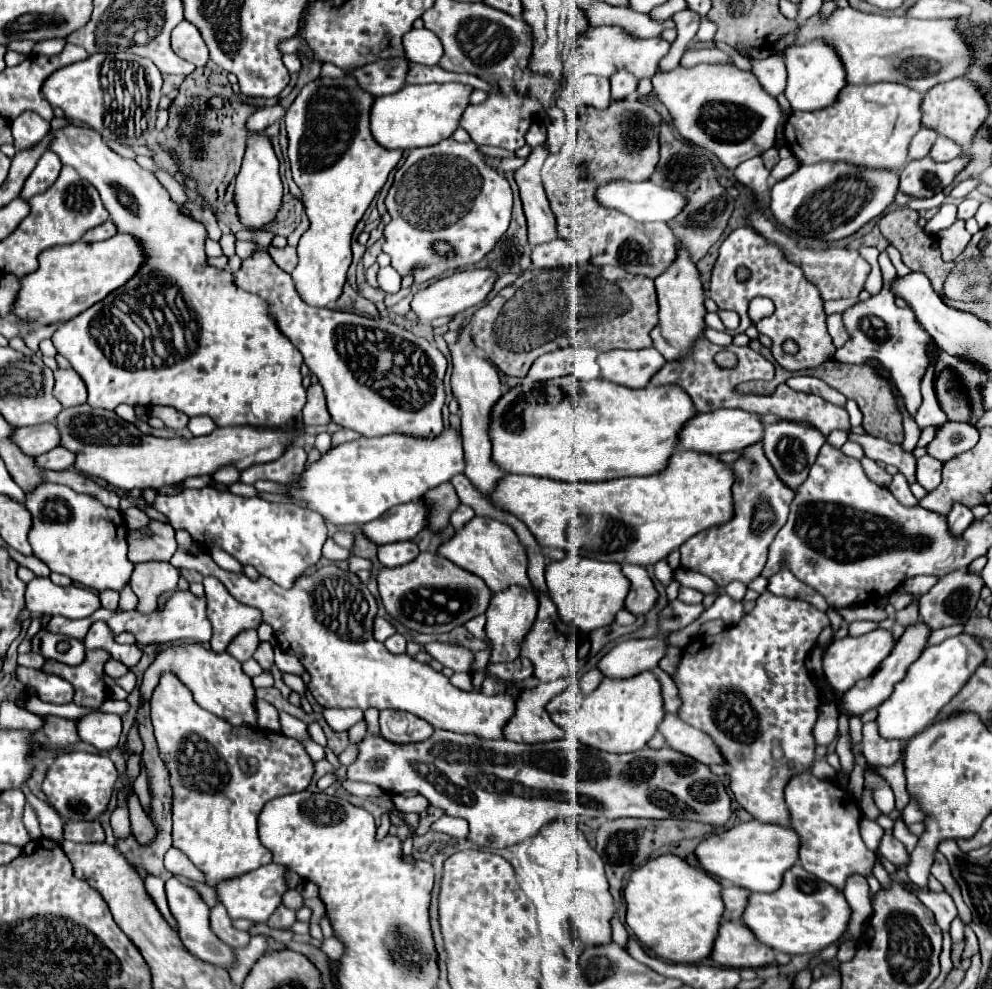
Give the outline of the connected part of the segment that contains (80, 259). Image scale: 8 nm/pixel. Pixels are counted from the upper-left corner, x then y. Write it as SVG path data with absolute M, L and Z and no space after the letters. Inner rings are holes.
M117 233L103 243L75 243L65 247L51 247L39 255L39 269L21 279L21 291L13 313L37 325L51 325L69 321L111 291L123 287L143 265L143 245L127 233Z

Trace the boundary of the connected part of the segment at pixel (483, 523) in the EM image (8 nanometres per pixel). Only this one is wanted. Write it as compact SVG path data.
M475 515L461 529L457 529L455 535L451 539L447 539L437 549L437 553L447 557L449 561L453 561L455 565L483 577L493 593L497 593L499 589L505 589L507 585L513 585L513 583L523 585L523 587L531 587L531 581L527 577L525 547L519 543L515 531L507 523L501 523L497 519Z

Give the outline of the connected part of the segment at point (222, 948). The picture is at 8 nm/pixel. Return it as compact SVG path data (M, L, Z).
M171 877L167 883L165 883L165 893L167 893L167 901L169 901L169 909L171 909L171 915L175 917L177 921L177 929L179 929L179 937L183 941L183 945L199 959L211 963L211 965L217 965L217 967L233 967L235 965L235 953L233 953L233 947L225 945L209 927L209 907L207 903L201 899L201 895L183 885L181 881L177 881L175 877Z

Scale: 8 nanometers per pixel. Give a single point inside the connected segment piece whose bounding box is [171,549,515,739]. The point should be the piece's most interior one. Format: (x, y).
(326, 619)

